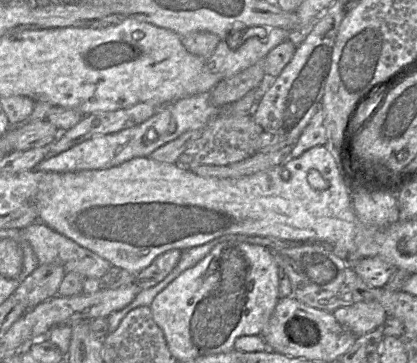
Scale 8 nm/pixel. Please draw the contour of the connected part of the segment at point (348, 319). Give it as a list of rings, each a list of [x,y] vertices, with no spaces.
[[[374,301],[358,302],[332,313],[337,322],[357,338],[383,325],[388,317],[384,307]]]

